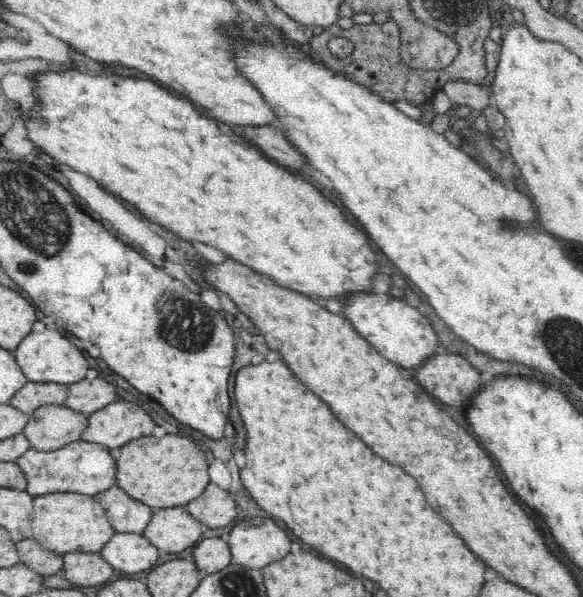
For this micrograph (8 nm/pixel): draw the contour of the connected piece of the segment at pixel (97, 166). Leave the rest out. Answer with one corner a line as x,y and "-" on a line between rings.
76,68
71,70
64,70
60,72
45,71
36,73
33,76
33,82
35,82
35,95
37,96
37,102
41,104
37,111
30,111
22,113
24,121
24,128
26,129
28,139
36,146
40,146
46,154
50,154
52,158
68,164
72,170
76,172
84,172
88,174
90,178
98,180
104,188
108,188
110,192
114,192
116,196
120,196
122,200
126,202
132,202
136,206
136,210
164,226
166,230
174,232
176,236
192,242
202,242
202,244
210,244
222,252
226,252
230,258
238,260
238,262
250,266
252,270
269,276
278,286
286,287
287,289
295,290
308,297
316,295
318,297
325,298
326,300
338,299
341,302
345,302
345,298
348,295
354,295
358,293
370,293
366,290
370,290
370,284
372,284
372,278
376,274
376,258
374,258
374,252
368,245
368,238
356,230
346,218
344,214
340,212
340,208
336,208
330,200
326,200
314,186
310,186
308,182
296,178
294,174
282,170
280,166
268,162
268,158
264,154
260,154
258,150
254,150
254,146
244,146
244,140
236,138
236,136
228,136
228,134
220,134
218,130
218,124
216,119
204,118
192,102
188,102
188,99
184,99
176,96
165,90
162,86
157,85
153,81
142,80
142,78
124,77
122,76
92,76
92,74
84,74
84,72
78,72

